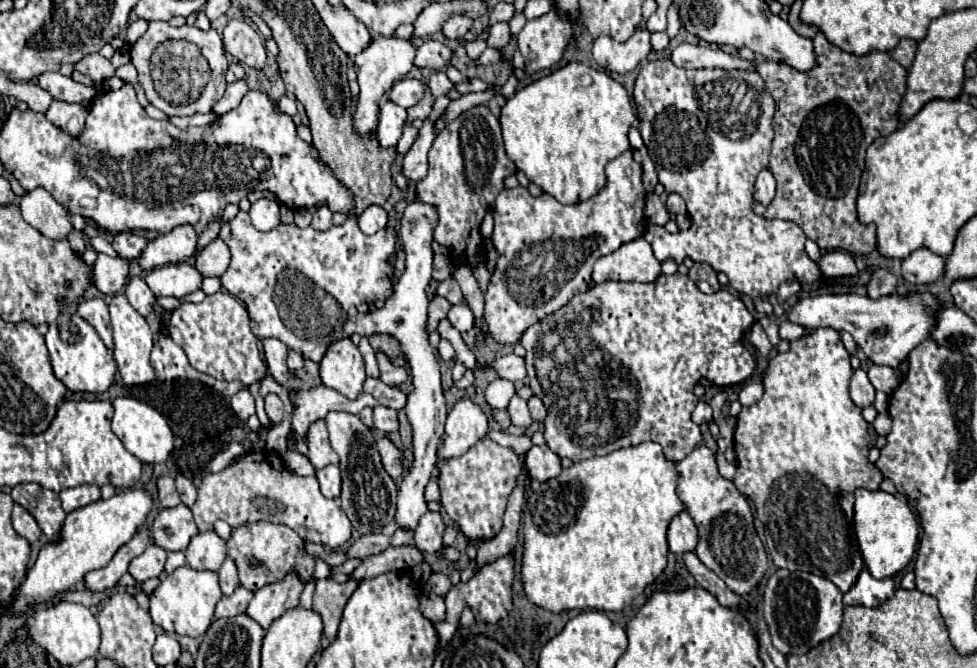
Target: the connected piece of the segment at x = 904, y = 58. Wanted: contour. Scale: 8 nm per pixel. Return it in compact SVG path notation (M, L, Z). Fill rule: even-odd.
M902 39L888 55L892 55L894 61L898 61L904 69L908 69L908 67L912 65L912 61L914 61L916 47L918 47L916 41L912 41L912 39Z

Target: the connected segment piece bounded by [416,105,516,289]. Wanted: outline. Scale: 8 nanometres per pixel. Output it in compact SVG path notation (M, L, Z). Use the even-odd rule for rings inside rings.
M478 105L460 117L456 117L434 141L428 153L430 171L416 185L416 195L424 203L432 203L438 209L438 227L434 239L450 249L454 263L464 263L474 269L480 287L490 281L490 271L484 265L480 225L488 207L494 205L496 195L504 189L504 177L516 171L516 165L508 159L502 143L500 121L490 113L486 105Z

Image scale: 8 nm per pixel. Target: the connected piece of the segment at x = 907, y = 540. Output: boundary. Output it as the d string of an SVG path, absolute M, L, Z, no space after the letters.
M856 489L854 533L864 565L876 579L892 577L902 571L912 561L918 547L918 522L913 510L906 501L880 489Z

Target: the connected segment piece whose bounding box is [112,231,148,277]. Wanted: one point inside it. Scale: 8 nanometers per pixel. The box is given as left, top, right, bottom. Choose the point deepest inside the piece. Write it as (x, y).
(128, 245)

